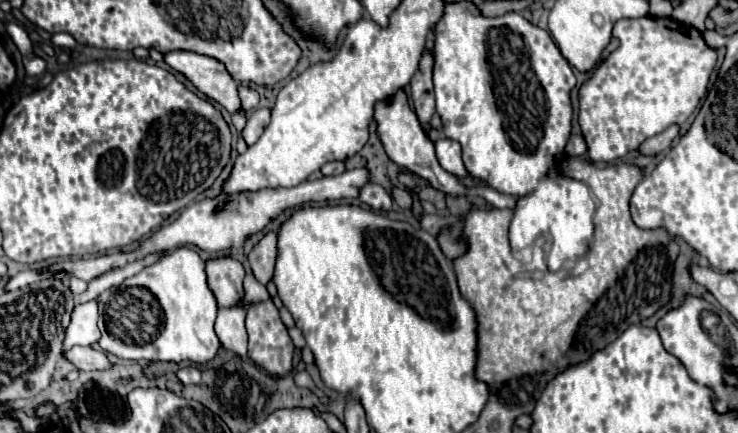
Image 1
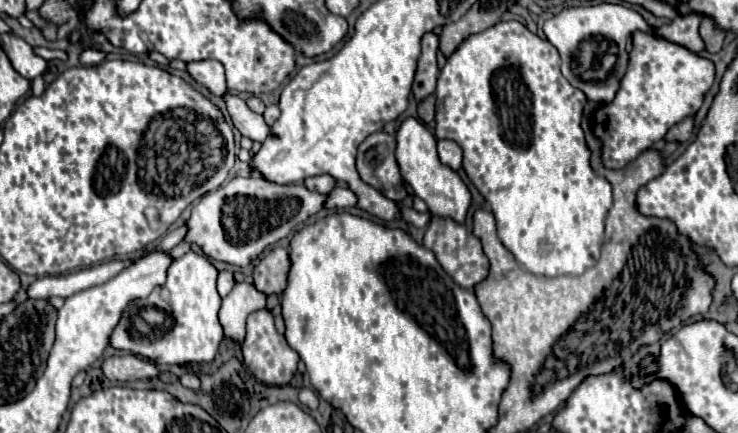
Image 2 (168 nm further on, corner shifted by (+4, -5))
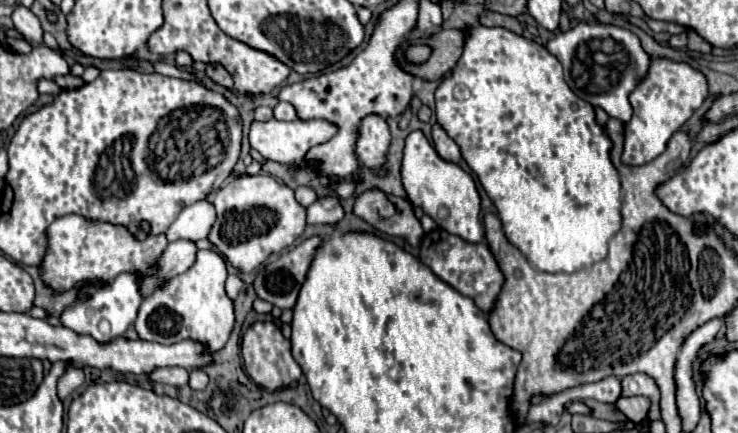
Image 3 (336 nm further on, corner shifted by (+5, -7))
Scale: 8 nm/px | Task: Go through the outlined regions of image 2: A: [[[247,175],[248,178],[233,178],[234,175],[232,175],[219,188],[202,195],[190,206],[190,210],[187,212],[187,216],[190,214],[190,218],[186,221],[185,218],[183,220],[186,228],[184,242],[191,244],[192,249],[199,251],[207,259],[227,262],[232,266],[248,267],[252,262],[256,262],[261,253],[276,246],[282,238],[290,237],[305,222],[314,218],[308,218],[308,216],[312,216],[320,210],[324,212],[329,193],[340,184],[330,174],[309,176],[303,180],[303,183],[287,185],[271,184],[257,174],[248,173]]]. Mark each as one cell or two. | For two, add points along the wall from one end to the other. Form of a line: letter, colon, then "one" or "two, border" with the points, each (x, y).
A: two, border (302, 184), (315, 190), (327, 195)

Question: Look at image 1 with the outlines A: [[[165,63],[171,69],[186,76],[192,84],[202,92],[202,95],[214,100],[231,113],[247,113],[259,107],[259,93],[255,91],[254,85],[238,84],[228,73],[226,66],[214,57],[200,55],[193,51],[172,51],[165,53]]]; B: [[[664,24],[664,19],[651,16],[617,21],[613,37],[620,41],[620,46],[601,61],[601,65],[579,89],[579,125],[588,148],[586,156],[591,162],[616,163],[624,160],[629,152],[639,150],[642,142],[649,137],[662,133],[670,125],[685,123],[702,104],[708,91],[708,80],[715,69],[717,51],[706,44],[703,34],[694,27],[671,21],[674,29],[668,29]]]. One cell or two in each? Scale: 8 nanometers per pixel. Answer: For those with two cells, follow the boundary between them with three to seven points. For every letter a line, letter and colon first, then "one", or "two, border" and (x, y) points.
A: two, border (239, 84), (238, 97), (241, 106), (247, 112)
B: one

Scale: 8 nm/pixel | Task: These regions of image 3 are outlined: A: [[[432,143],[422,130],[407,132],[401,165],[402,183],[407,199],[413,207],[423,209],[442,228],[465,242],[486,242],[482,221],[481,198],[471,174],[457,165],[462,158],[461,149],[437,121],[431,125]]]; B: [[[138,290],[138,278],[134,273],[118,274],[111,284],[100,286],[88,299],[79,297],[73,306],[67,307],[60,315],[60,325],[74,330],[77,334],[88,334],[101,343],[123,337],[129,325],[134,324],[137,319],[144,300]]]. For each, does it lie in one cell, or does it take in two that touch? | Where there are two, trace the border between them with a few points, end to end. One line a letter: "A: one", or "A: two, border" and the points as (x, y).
A: two, border (432, 143), (434, 149), (442, 157), (456, 163)
B: one

